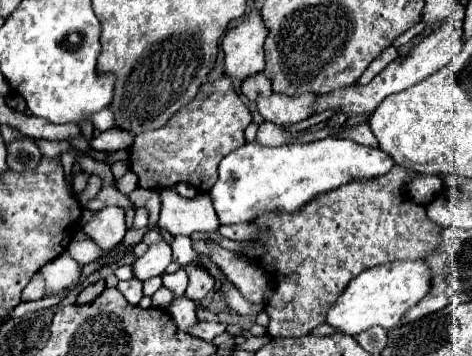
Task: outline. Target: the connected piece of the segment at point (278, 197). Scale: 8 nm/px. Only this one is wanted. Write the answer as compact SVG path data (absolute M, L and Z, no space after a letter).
M320 139L312 143L262 147L246 143L220 161L220 177L208 191L222 225L252 223L256 217L274 211L298 213L316 197L352 181L384 177L394 167L392 157L378 147L364 147L350 139Z

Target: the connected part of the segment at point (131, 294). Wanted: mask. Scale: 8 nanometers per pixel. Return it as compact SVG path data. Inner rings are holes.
M132 279L132 281L120 281L118 283L118 289L122 291L122 295L132 303L132 305L138 305L138 301L144 297L142 293L142 283Z

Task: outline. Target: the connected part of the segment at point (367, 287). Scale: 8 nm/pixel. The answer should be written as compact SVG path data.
M392 261L376 265L354 277L348 287L340 293L332 309L326 313L326 323L344 335L360 335L362 331L380 325L392 329L398 325L402 315L416 305L428 293L430 269L424 261Z

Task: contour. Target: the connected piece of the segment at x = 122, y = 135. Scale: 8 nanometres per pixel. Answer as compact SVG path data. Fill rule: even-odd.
M112 127L108 131L102 131L98 137L90 141L90 147L96 151L120 151L132 147L134 135L130 131L124 131L120 127Z

